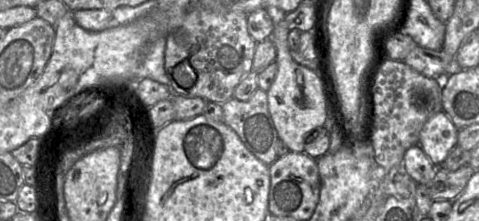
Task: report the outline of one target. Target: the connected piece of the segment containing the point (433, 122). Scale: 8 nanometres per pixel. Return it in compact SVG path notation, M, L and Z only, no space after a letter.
M443 111L430 117L420 131L418 145L435 166L440 166L457 145L458 129Z

